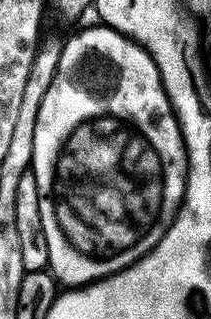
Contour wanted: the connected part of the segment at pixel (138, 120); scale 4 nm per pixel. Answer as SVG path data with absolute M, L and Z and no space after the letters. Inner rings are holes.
M104 26L96 27L85 28L62 43L55 79L51 81L51 87L43 98L43 106L39 106L39 118L35 118L31 170L35 174L35 186L39 186L39 218L43 222L43 238L47 238L48 271L52 272L58 285L66 289L84 288L87 284L94 284L104 276L131 267L139 258L146 256L159 242L159 238L163 238L163 234L177 217L181 202L185 199L185 182L189 175L189 158L185 154L181 124L177 121L165 93L157 63L151 58L148 50L134 40L127 39L121 32Z

